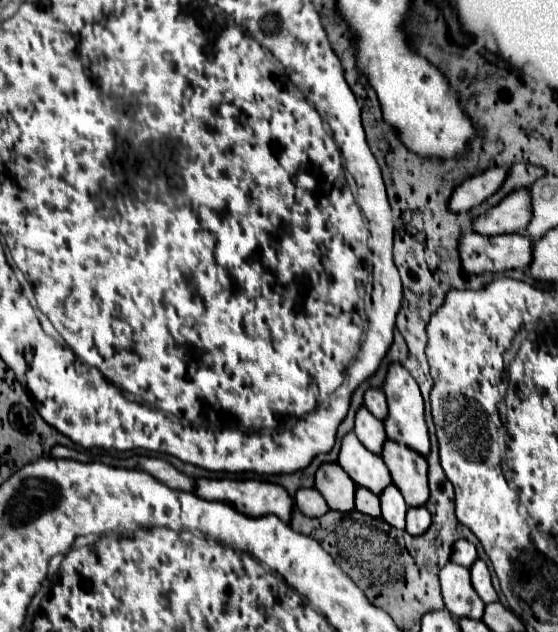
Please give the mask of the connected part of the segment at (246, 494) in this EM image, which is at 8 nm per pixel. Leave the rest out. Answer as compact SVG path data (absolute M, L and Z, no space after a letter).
M197 478L193 492L199 498L205 498L205 500L217 500L217 502L233 504L233 508L237 508L237 512L241 512L241 514L247 514L247 516L275 514L283 522L289 522L291 508L293 508L293 500L285 492L285 488L279 486L279 484L273 484L273 482L265 482L265 480L229 480L229 478L213 480L213 478Z

